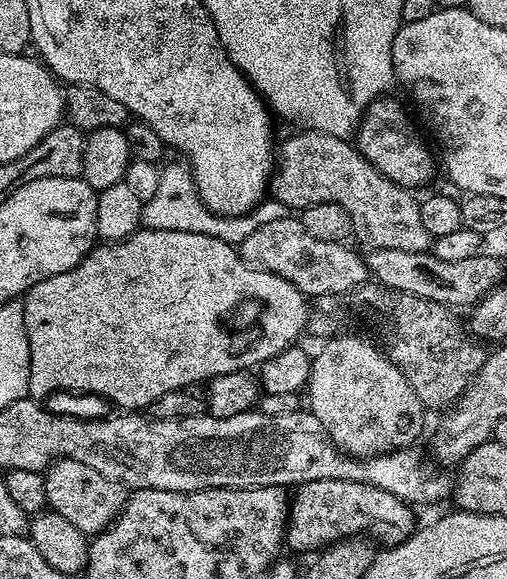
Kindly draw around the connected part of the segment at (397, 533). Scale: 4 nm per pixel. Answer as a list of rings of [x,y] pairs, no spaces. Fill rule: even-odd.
[[[325,479],[302,483],[296,490],[299,491],[290,499],[287,516],[285,546],[288,551],[318,551],[328,544],[352,536],[380,538],[384,547],[397,546],[409,540],[417,529],[416,511],[397,496],[390,495],[379,487]]]

